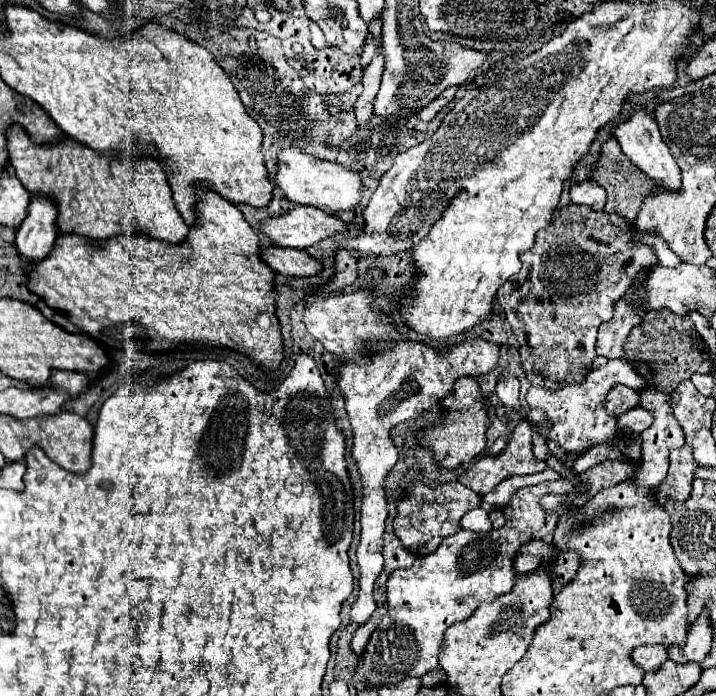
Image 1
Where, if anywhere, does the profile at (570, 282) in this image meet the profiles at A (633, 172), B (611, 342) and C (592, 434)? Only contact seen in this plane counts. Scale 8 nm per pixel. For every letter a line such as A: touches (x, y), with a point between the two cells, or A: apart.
A: touches (624, 217)
B: touches (603, 323)
C: touches (564, 384)

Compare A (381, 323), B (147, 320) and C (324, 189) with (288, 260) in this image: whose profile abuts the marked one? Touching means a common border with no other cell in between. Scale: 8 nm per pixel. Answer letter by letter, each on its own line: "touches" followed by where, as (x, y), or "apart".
A: apart
B: touches (264, 262)
C: apart

